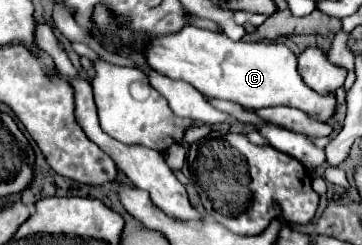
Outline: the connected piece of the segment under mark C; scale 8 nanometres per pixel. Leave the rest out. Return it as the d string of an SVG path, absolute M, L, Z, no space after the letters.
M186 25L174 35L152 39L144 45L144 53L154 71L170 79L186 81L206 97L236 101L256 109L288 105L322 123L336 113L336 95L312 91L298 73L298 57L284 43L232 41L224 33Z

